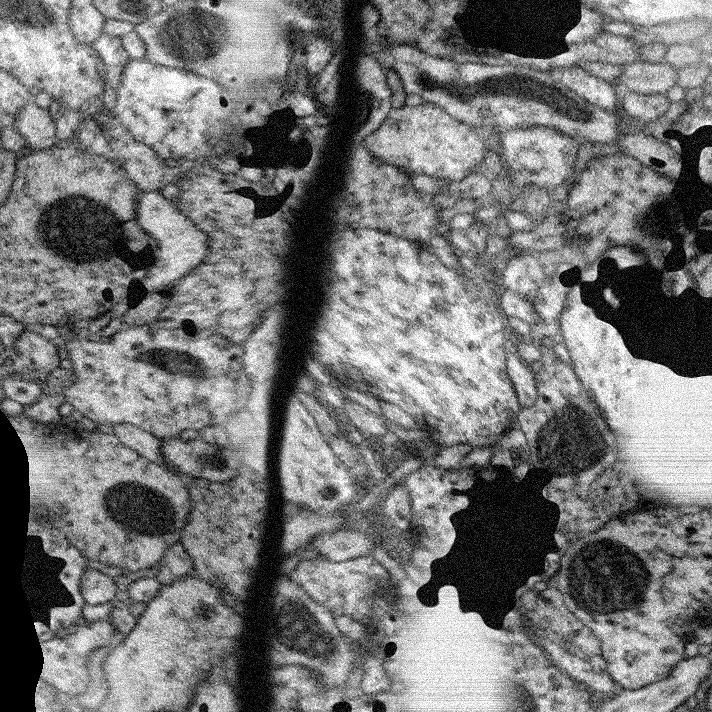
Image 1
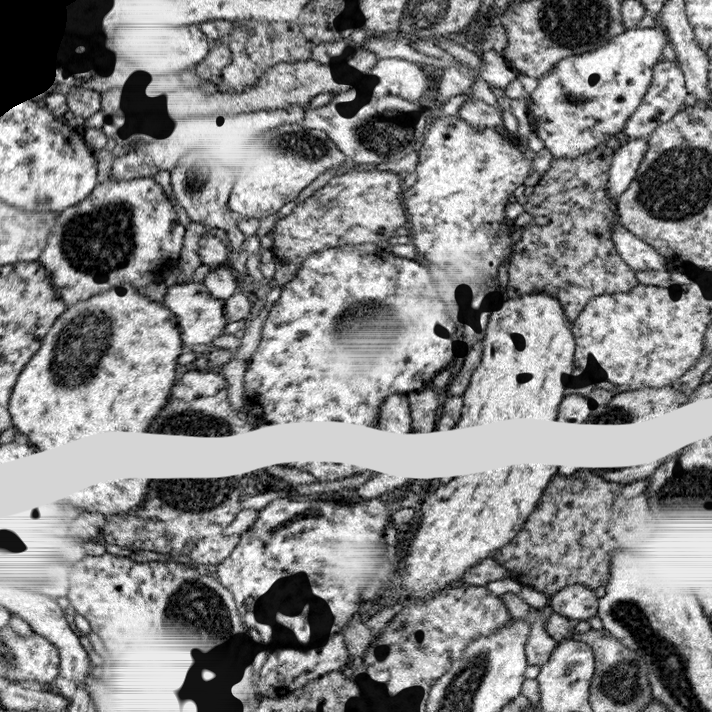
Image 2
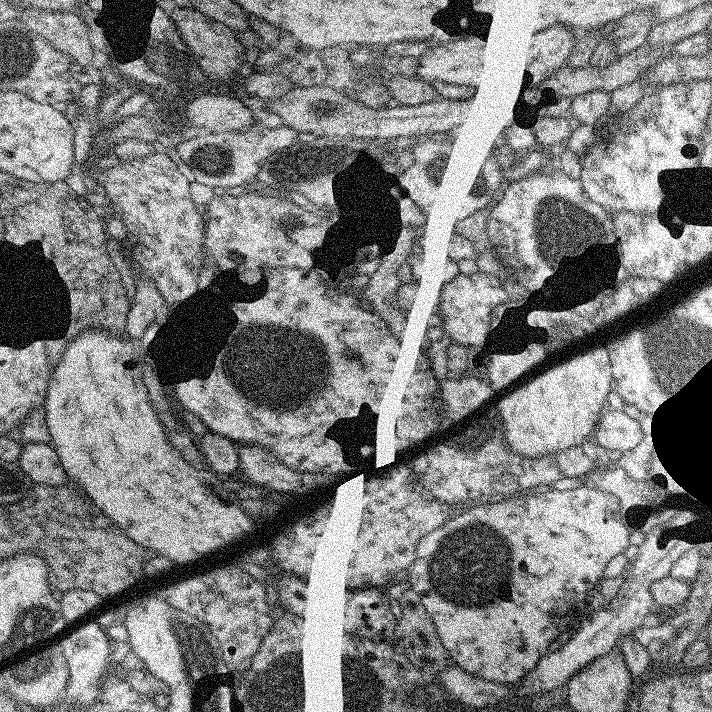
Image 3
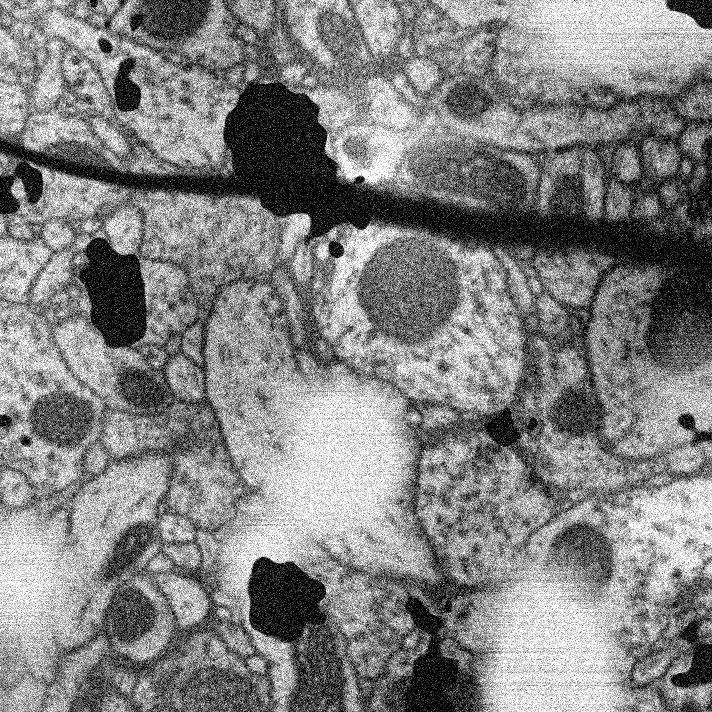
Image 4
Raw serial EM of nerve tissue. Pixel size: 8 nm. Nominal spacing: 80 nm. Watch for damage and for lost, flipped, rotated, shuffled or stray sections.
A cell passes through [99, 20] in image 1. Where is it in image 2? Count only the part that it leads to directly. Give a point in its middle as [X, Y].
[694, 65]

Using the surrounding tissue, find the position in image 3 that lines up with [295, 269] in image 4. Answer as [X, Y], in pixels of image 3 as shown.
[148, 333]

